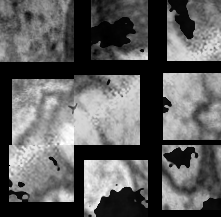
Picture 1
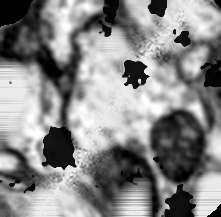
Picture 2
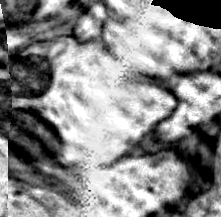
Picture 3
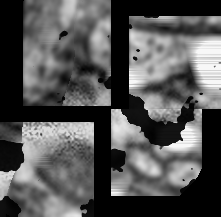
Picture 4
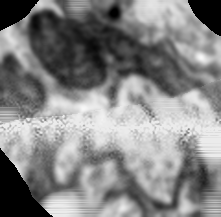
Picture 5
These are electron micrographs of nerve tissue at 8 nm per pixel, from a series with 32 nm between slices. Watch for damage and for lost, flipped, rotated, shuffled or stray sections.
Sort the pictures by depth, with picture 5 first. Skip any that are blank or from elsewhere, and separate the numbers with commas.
5, 4, 3, 1, 2

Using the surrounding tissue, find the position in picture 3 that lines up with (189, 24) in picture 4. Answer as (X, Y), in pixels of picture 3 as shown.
(195, 201)

